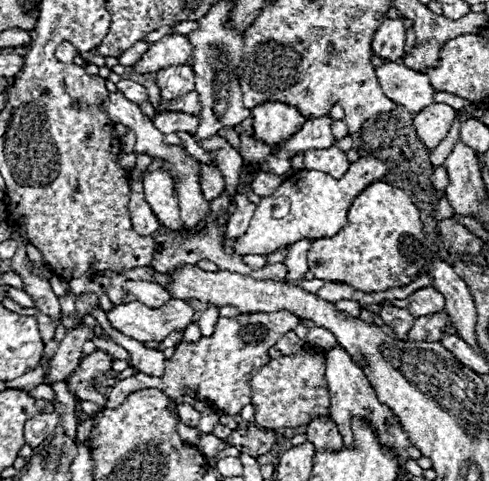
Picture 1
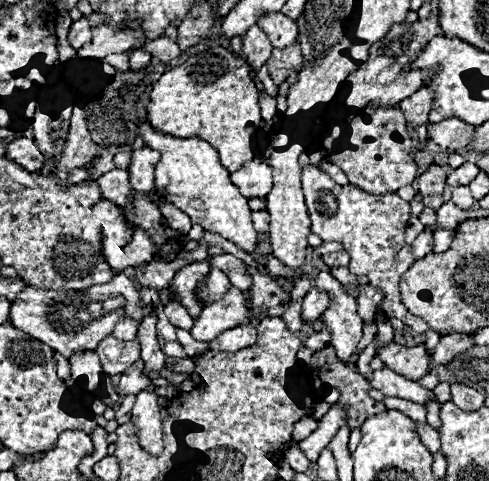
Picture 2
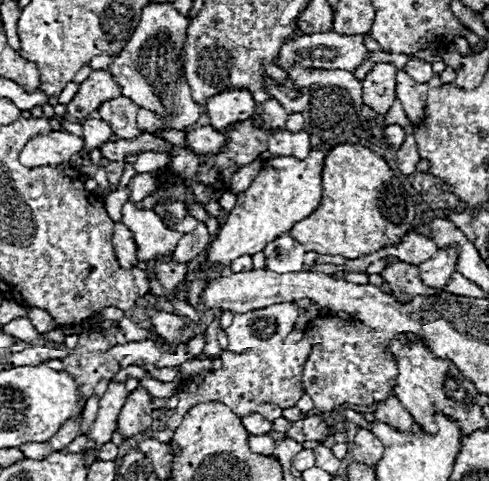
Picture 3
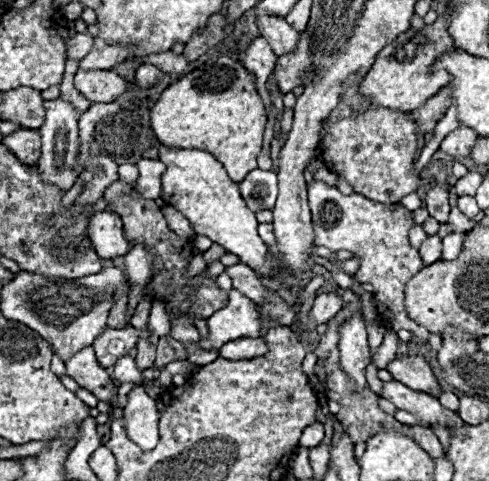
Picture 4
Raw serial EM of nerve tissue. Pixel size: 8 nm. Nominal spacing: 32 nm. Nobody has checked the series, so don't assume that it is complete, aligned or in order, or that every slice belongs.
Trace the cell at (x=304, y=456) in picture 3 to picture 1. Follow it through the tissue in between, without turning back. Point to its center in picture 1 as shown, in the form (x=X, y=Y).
(x=229, y=467)

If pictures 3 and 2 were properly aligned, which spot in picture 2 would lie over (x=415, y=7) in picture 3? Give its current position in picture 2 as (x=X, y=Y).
(x=13, y=36)

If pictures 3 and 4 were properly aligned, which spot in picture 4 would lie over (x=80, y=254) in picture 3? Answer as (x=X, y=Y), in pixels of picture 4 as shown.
(x=248, y=393)

